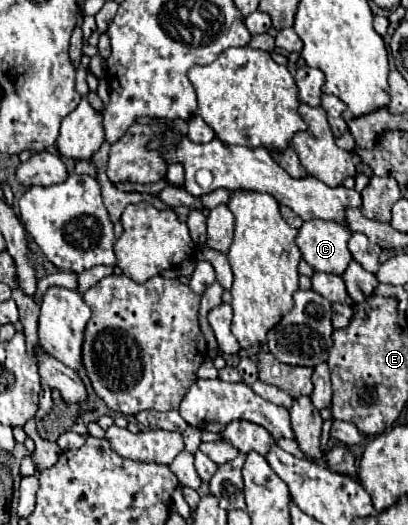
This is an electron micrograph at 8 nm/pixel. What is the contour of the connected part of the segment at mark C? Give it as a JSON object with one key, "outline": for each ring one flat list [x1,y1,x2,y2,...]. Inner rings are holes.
{"outline":[[309,220,303,222,297,234,297,246,305,262,315,272,327,272,341,276,351,262,347,242,351,238,349,228,333,220]]}

